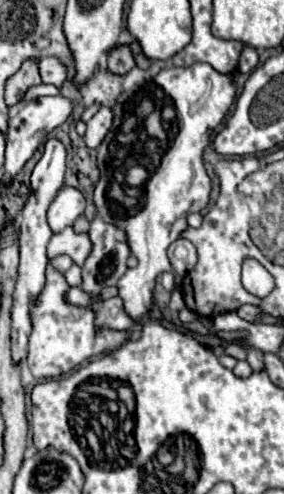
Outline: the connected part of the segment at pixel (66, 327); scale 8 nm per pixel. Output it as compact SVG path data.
M48 263L46 285L36 297L34 307L30 307L30 319L34 319L34 327L28 339L26 361L36 379L60 377L84 363L88 357L120 349L130 337L130 331L98 331L98 327L94 327L94 311L90 311L90 307L74 307L72 303L66 303L68 289L70 285L66 283L64 275L54 269L52 263Z

